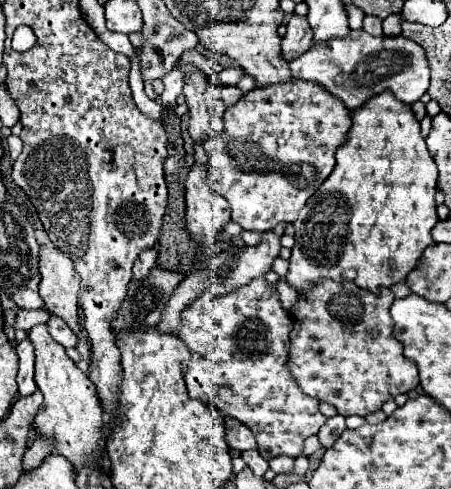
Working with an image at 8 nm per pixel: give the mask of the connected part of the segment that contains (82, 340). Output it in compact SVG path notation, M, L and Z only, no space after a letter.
M41 246L41 252L39 252L39 272L41 272L41 284L39 284L39 296L43 298L45 302L45 308L63 318L67 322L67 326L77 334L77 352L81 354L81 362L89 364L91 360L91 346L89 346L89 340L87 336L81 332L79 328L79 316L77 316L77 302L79 302L79 276L73 268L73 262L69 256L65 256L63 252L59 252L57 248L47 248L47 246Z

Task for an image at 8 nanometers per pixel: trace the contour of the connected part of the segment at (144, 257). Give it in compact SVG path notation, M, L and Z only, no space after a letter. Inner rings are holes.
M149 248L149 250L141 252L141 256L133 264L133 278L137 278L137 280L145 278L149 274L149 270L155 266L155 260L157 260L157 250L155 248Z

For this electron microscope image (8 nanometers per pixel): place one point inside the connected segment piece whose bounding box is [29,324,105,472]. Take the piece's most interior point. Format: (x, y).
(71, 415)

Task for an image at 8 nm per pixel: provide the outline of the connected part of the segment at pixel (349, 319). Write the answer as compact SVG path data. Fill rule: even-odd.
M321 280L309 292L299 292L297 302L289 308L293 330L287 360L297 386L319 402L335 406L341 416L377 412L387 400L415 390L419 386L417 366L405 360L401 344L393 336L389 316L393 300L389 288L381 288L381 294L375 296L353 282L333 280Z

